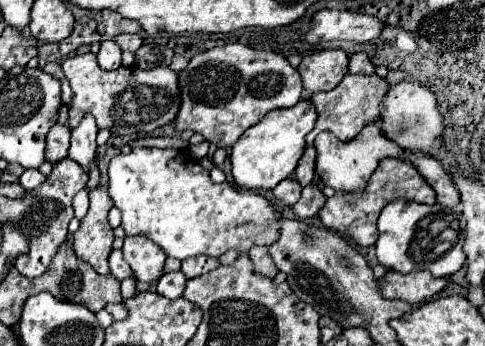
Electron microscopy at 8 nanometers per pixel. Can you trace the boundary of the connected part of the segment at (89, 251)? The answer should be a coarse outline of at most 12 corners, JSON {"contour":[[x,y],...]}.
{"contour":[[107,187],[89,193],[91,205],[73,235],[73,251],[97,273],[107,257],[113,207]]}

